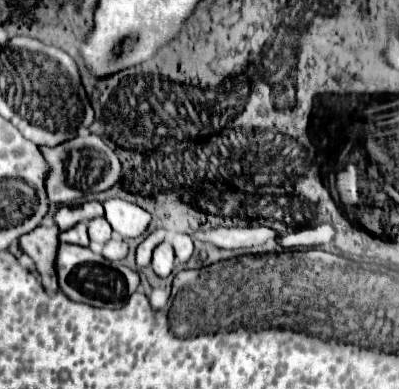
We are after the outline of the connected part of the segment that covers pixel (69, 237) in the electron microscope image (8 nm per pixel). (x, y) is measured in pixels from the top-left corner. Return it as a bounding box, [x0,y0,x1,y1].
[59,223,89,245]

